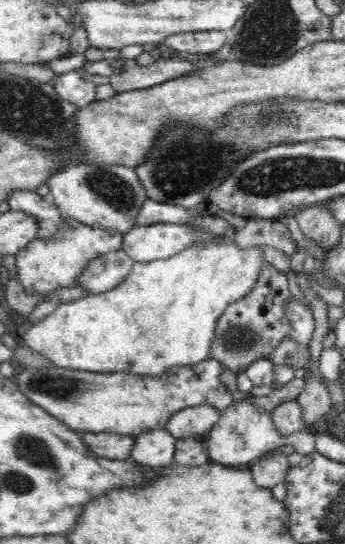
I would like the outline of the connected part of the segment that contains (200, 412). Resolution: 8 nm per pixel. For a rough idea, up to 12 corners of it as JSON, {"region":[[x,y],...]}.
{"region":[[210,404],[175,412],[165,428],[176,438],[208,432],[221,417]]}

